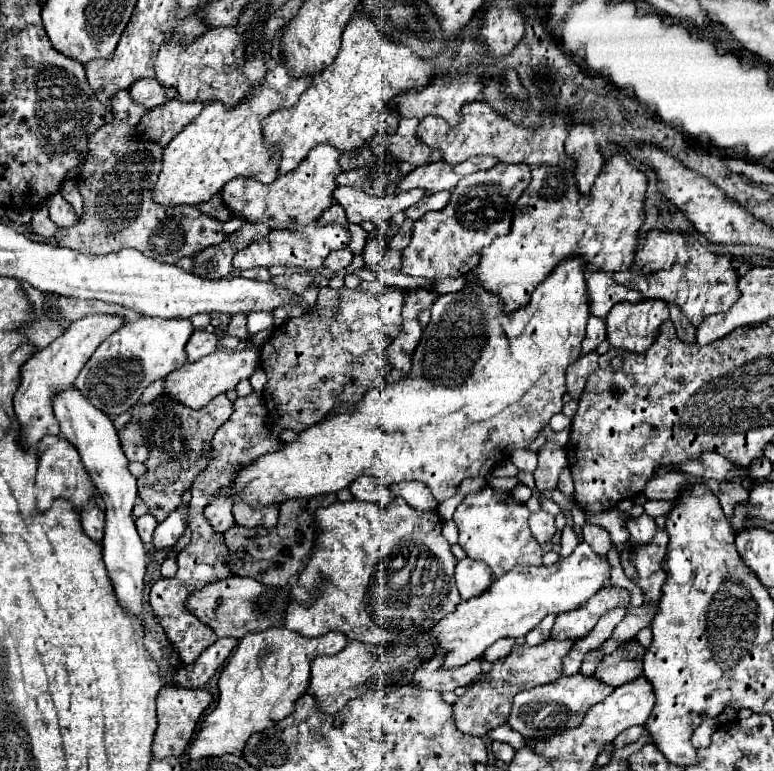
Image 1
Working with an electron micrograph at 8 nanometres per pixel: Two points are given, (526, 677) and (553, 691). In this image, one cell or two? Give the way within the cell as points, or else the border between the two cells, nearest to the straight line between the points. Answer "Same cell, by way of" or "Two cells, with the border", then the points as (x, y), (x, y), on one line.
Two cells, with the border (510, 714), (514, 696), (518, 692), (531, 690), (534, 689), (534, 686), (548, 684), (548, 682), (554, 682), (554, 680), (558, 680), (563, 675)

